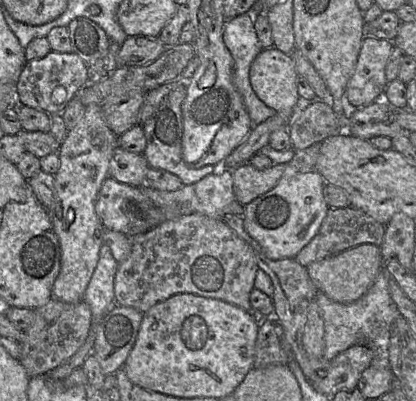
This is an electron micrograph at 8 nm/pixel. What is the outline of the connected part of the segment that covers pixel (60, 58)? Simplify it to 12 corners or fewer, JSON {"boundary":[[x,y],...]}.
{"boundary":[[72,52],[27,61],[19,105],[61,114],[88,83]]}

